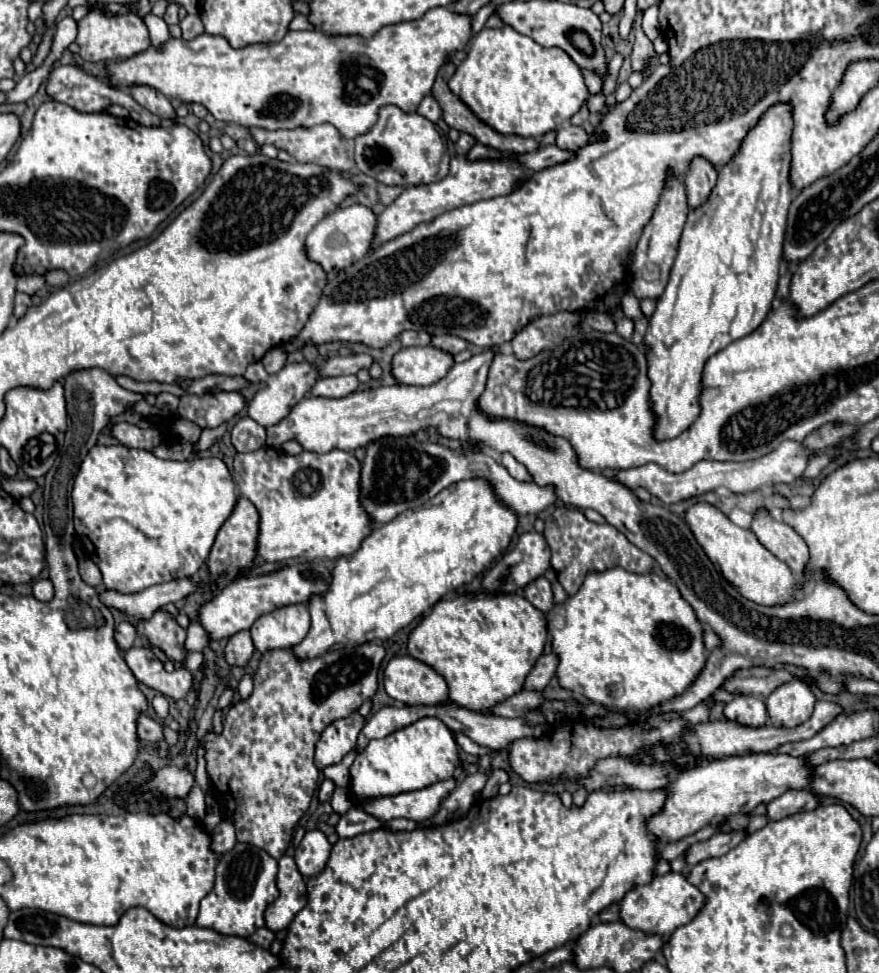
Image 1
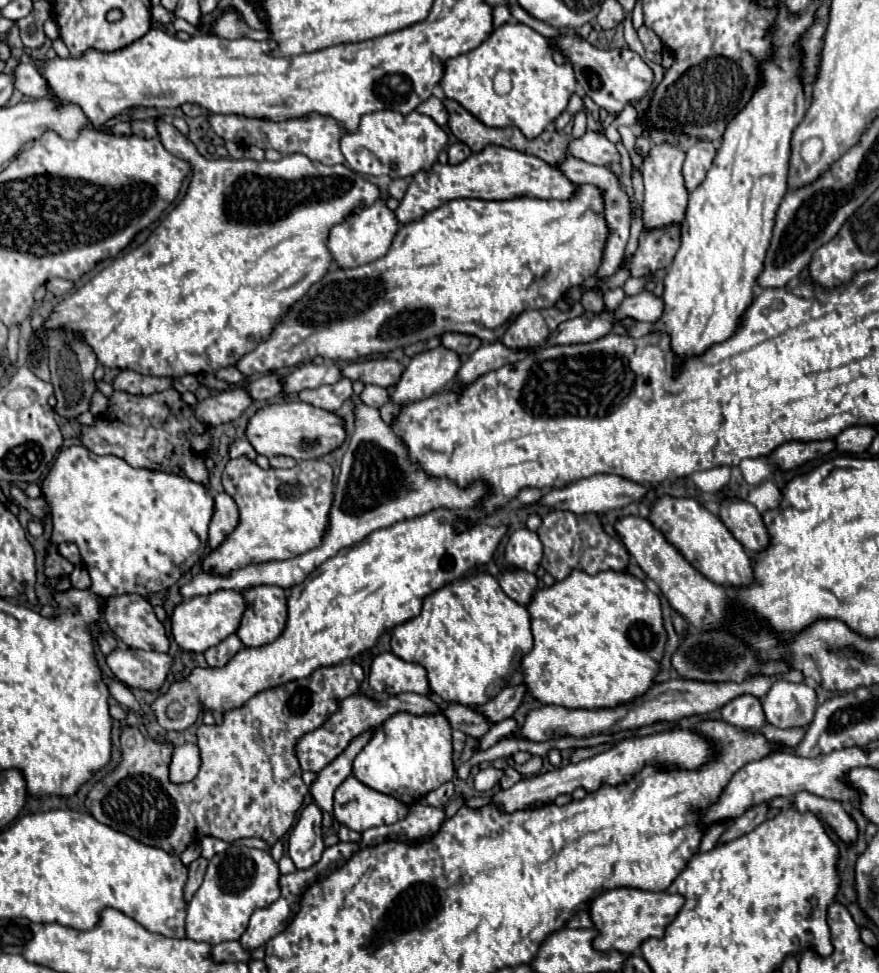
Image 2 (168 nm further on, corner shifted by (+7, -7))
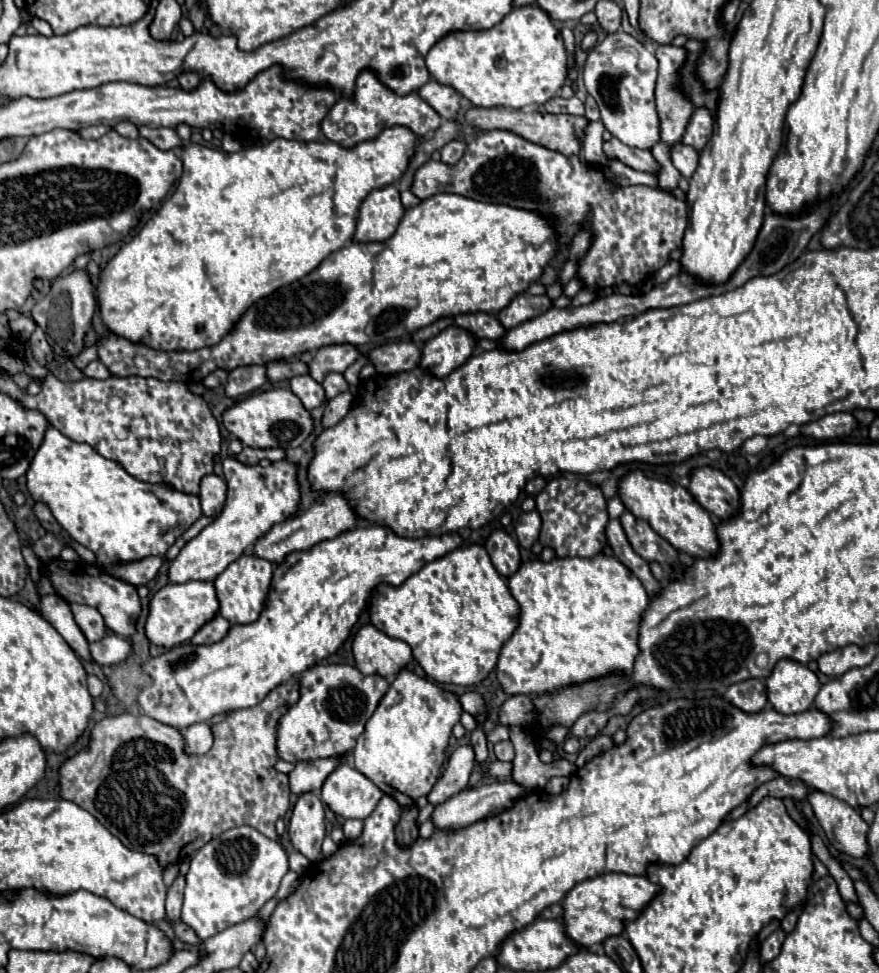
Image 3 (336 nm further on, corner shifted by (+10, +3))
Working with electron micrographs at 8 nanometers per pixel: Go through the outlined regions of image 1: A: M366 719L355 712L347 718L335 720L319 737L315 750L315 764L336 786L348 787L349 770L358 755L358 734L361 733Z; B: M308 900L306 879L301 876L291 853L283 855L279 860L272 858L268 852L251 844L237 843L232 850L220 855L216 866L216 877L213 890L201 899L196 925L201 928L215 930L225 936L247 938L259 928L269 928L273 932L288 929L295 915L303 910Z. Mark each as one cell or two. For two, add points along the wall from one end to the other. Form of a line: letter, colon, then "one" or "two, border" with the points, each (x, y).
A: two, border (355, 748), (341, 761), (330, 766), (327, 765), (322, 770)
B: two, border (278, 860), (275, 875), (278, 895), (264, 910), (265, 926)

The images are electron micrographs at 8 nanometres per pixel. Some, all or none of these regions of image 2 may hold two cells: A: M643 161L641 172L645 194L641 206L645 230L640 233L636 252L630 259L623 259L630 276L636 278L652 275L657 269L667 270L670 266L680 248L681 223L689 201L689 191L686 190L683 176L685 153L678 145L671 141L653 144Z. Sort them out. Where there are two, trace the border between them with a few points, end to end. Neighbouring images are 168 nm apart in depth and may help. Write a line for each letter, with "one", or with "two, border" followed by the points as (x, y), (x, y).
A: two, border (680, 224), (671, 223), (666, 226), (645, 230)

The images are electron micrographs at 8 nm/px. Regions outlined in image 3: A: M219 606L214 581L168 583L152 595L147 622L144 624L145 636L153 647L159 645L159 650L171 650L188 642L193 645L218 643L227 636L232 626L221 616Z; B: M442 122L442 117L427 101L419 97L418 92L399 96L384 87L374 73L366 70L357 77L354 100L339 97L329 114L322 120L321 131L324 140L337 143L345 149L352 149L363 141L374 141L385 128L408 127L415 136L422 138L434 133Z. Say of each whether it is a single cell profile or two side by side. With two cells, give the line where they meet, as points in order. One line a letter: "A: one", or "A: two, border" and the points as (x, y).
A: two, border (220, 614), (216, 614), (211, 618), (190, 641)
B: one

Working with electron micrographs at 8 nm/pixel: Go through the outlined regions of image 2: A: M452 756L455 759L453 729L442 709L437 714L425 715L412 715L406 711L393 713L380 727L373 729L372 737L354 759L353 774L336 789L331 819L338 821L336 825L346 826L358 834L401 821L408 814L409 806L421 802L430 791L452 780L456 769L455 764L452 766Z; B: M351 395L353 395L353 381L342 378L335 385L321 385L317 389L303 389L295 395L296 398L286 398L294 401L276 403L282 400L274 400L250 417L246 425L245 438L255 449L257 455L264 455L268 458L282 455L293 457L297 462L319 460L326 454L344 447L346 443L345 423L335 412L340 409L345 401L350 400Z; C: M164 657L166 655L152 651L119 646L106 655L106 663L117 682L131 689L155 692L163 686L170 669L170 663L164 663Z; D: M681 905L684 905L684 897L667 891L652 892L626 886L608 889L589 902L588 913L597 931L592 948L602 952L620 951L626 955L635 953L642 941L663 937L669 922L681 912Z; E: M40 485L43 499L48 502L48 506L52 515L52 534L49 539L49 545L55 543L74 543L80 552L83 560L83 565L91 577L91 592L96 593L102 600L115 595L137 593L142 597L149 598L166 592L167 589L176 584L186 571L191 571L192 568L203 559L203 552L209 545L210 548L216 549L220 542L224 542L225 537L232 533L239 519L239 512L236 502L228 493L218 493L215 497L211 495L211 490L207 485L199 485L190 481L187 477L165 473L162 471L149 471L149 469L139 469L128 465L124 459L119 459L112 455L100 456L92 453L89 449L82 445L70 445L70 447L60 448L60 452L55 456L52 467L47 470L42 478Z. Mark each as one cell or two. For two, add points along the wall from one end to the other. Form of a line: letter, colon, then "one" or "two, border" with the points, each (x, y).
A: two, border (352, 774), (371, 788), (391, 795), (408, 806)
B: two, border (295, 398), (315, 406), (334, 412)
C: one
D: one
E: two, border (213, 497), (213, 510), (208, 524), (206, 542), (208, 544)

